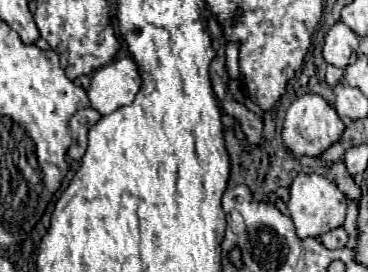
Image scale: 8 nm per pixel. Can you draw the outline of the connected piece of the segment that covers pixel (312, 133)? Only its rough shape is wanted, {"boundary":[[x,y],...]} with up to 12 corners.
{"boundary":[[319,95],[295,99],[283,143],[317,157],[343,135],[337,111]]}

